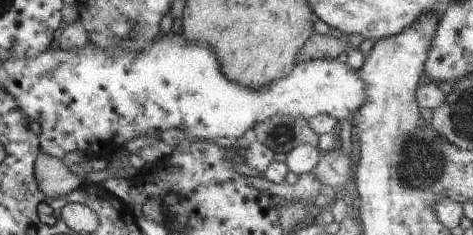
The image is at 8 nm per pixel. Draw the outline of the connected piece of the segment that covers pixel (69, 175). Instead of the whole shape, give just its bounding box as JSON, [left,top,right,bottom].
[35,151,85,198]

